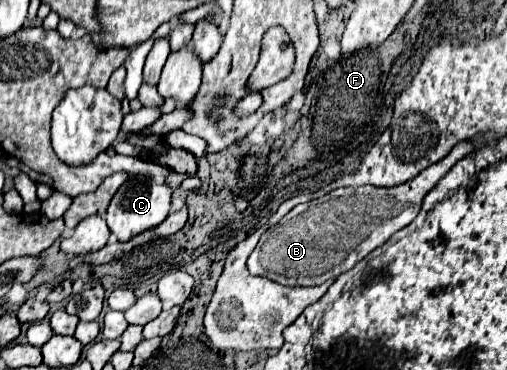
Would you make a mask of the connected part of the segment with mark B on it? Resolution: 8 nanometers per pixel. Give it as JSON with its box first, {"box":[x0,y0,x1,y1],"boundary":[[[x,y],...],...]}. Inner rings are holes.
{"box":[247,134,485,286],"boundary":[[[479,134],[467,144],[457,144],[447,158],[425,168],[415,180],[409,180],[393,188],[361,186],[361,188],[337,188],[319,200],[311,200],[303,214],[291,218],[285,224],[269,228],[255,250],[251,252],[247,266],[255,276],[267,276],[285,286],[319,286],[325,280],[337,278],[349,272],[371,250],[389,240],[391,234],[407,226],[421,212],[425,194],[473,148],[483,144],[485,136]]]}

